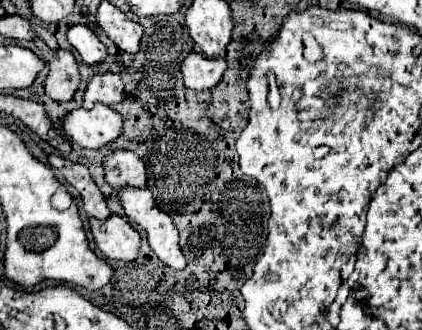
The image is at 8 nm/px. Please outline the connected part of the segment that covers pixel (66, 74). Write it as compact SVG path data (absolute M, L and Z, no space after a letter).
M56 50L50 58L50 70L44 82L46 94L52 100L72 100L74 92L80 86L80 74L76 66L76 58L68 50Z

